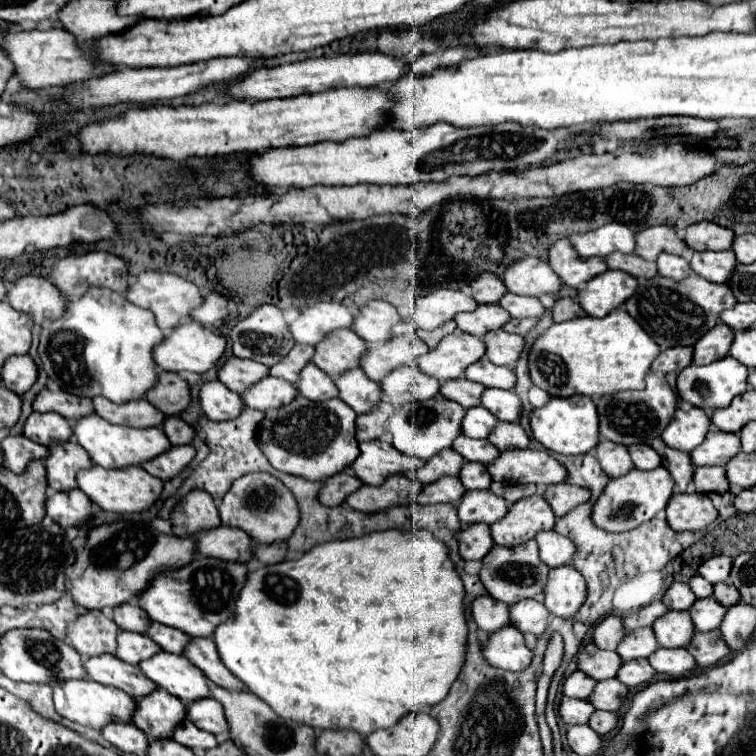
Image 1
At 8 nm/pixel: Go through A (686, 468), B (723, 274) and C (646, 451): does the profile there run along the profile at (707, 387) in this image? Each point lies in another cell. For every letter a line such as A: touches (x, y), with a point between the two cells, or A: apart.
A: apart
B: apart
C: apart

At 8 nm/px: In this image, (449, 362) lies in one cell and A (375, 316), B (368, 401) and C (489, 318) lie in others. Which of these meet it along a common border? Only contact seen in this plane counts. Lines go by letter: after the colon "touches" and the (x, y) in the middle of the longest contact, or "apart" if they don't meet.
A: apart
B: apart
C: touches (469, 333)

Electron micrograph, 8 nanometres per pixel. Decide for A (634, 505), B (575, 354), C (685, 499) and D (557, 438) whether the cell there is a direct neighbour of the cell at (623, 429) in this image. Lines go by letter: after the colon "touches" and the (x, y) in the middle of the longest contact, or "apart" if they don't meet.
A: apart
B: touches (627, 389)
C: apart
D: touches (598, 418)

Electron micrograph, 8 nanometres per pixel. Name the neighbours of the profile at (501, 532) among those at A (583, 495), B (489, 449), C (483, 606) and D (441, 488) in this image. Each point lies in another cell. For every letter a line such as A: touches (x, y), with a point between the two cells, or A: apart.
A: touches (550, 506)
B: apart
C: apart
D: apart

